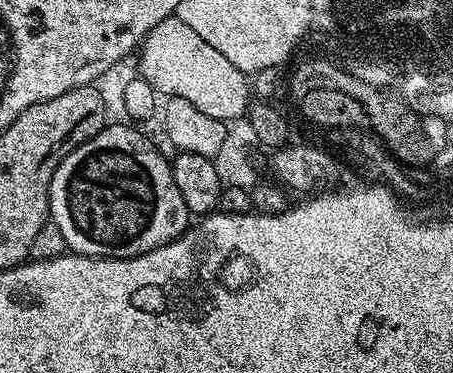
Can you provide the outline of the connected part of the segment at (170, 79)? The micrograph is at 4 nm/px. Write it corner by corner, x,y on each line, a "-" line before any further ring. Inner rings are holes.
172,17
161,21
144,37
137,51
137,70
161,94
173,98
185,98
202,113
224,121
242,120
248,112
249,79
233,65
209,41
197,37
185,21

